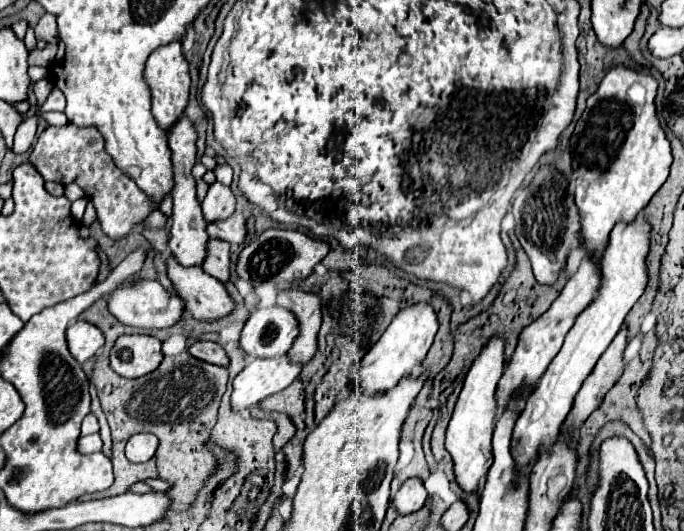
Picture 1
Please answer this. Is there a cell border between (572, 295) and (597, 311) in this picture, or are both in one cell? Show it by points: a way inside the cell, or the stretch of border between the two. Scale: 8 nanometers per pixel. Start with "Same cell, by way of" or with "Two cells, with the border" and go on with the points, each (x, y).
Two cells, with the border (544, 372), (548, 369), (554, 356), (558, 354), (560, 348), (562, 348), (566, 334), (578, 319), (578, 316), (599, 294), (603, 278), (600, 258)

